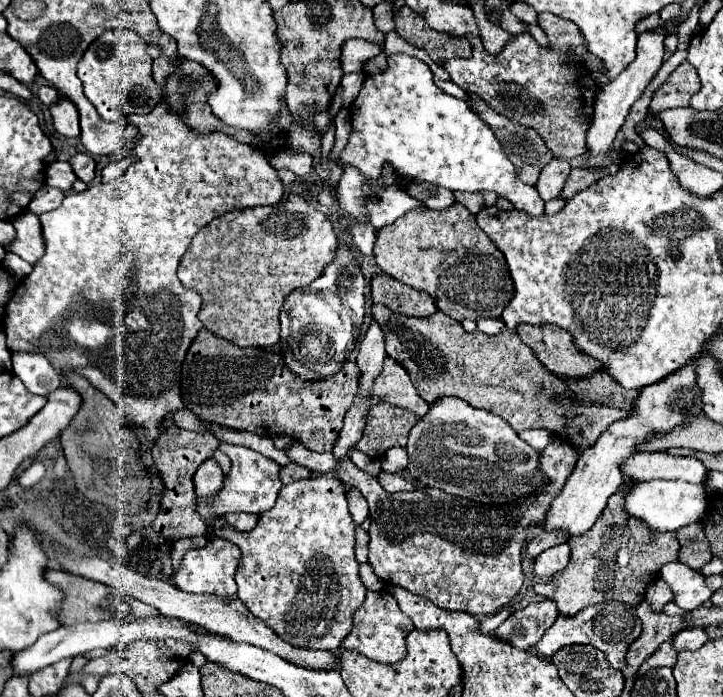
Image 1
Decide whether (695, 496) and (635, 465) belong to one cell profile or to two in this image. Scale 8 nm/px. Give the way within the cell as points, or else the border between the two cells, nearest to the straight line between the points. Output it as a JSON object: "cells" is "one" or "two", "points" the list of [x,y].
{"cells":"two","points":[[627,483],[632,482],[632,480],[650,481],[653,479],[680,479],[683,481],[688,481],[689,483],[704,484]]}

